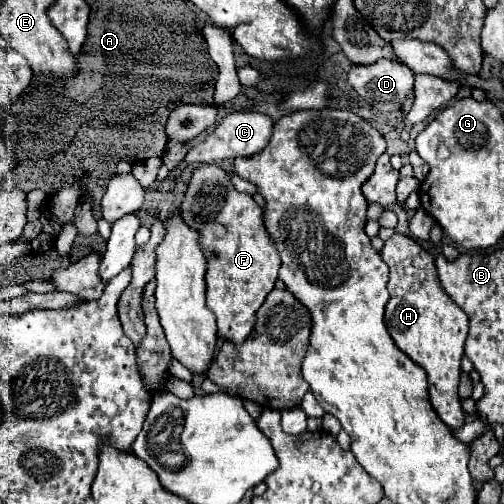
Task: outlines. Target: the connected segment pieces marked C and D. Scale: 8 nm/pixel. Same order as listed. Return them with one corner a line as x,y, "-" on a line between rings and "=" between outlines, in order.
233,112
233,114
227,114
203,144
193,146
187,152
187,156
169,173
167,179
175,180
188,162
215,162
215,160
235,158
235,156
257,154
265,148
265,144
269,144
271,134
273,134
273,120
267,114
261,114
261,112
=
387,58
377,60
375,64
369,64
369,66
353,66
349,70
349,84
363,100
367,100
379,112
401,112
403,102
407,98
413,98
413,92
415,92
411,70
405,64
397,60
387,60

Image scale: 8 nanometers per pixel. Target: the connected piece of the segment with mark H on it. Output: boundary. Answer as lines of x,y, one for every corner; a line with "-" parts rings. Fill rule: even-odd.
393,234
383,244
381,258
391,270
391,278
387,284
391,300
385,308
387,330
405,354
425,368
429,382
429,400
437,416
449,428
461,428
465,416
461,408
461,398
457,394
457,386
461,374
463,346
469,328
467,314
447,296
447,292
439,284
433,256
425,252
413,238

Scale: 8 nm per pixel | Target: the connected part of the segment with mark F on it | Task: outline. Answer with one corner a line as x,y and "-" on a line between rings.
203,164
197,168
187,184
185,200
183,200
185,220
189,220
199,232
201,232
201,246
205,248
205,256
209,256
207,264
207,308
215,312
217,318
217,338
225,342
233,342
235,346
243,344
249,332
253,330
257,322
257,310
261,308
267,294
273,290
277,272
281,266
281,260
277,256
277,250
273,248
269,234
265,232
263,224
263,210
255,204
255,200
249,194
237,192
229,184
229,174
223,168
217,168
215,164

